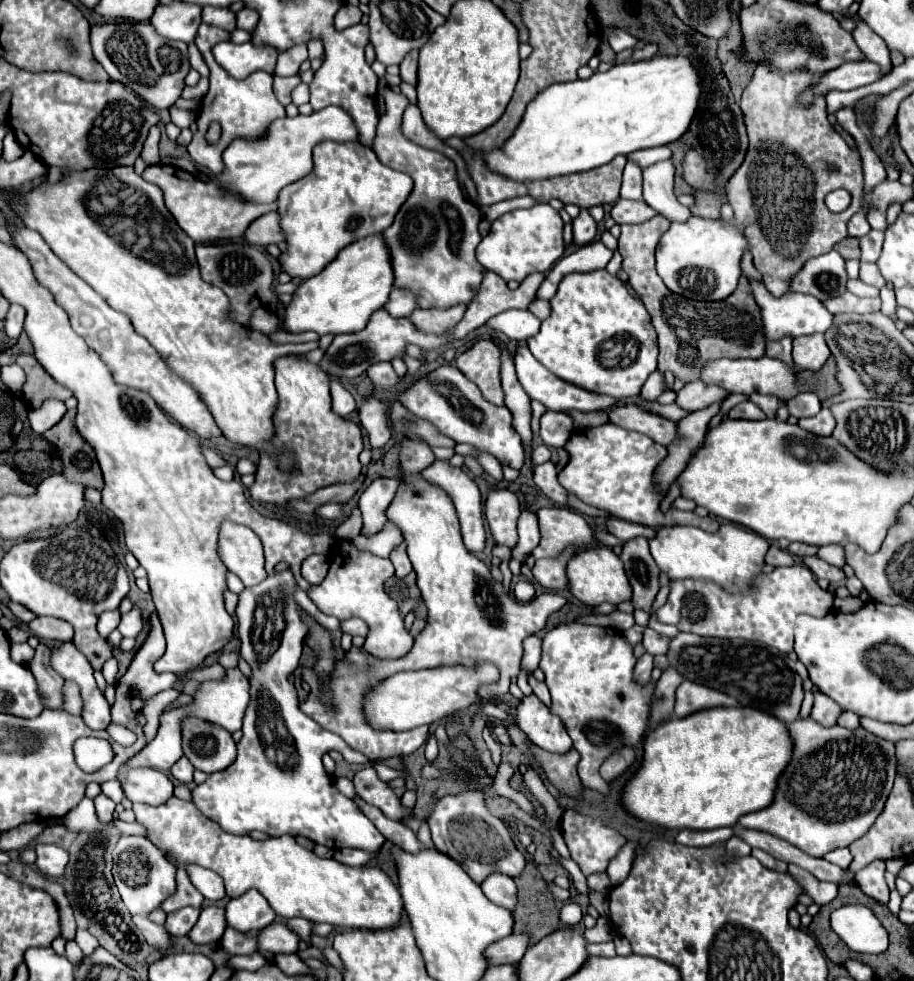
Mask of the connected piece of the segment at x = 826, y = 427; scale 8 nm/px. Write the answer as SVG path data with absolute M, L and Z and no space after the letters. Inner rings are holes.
M821 409L815 417L799 419L799 427L809 431L809 433L815 433L815 435L829 437L833 433L833 429L835 429L835 419L833 419L829 409Z

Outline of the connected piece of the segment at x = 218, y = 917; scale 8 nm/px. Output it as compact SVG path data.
M205 907L201 909L197 925L189 931L189 939L195 945L207 945L207 943L217 943L225 931L225 911L221 907Z

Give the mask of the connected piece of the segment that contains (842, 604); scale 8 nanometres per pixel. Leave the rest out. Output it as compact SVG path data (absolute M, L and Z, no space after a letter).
M847 597L847 599L835 599L835 609L845 611L845 613L853 613L859 611L859 607L863 607L863 601L859 597Z

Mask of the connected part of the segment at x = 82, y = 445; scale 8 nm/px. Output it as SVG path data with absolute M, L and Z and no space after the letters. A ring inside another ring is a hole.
M67 411L63 419L41 437L57 447L63 461L63 475L71 483L81 483L99 491L103 489L103 477L95 453L75 429L75 411Z

